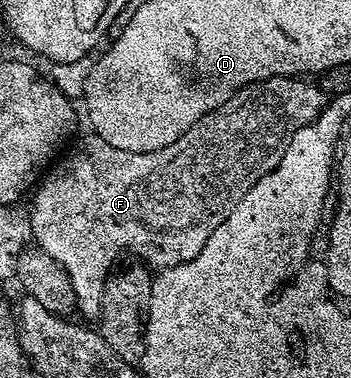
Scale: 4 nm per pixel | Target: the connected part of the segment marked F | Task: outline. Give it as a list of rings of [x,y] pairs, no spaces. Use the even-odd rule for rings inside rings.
[[[291,75],[260,79],[257,83],[251,83],[250,86],[236,91],[225,103],[219,103],[210,113],[206,113],[198,121],[194,121],[194,125],[190,125],[190,129],[183,131],[173,143],[162,149],[154,149],[150,153],[130,153],[126,149],[114,149],[114,145],[102,141],[95,133],[88,133],[85,139],[78,140],[68,152],[65,150],[47,168],[46,174],[39,180],[35,190],[31,192],[32,211],[29,210],[27,216],[32,226],[35,246],[41,247],[46,253],[50,253],[50,257],[54,257],[56,264],[61,267],[72,282],[72,289],[76,298],[75,310],[81,311],[84,315],[92,315],[92,317],[99,316],[100,302],[104,296],[104,285],[109,276],[113,274],[114,268],[117,266],[115,263],[119,261],[120,255],[133,255],[136,258],[133,260],[152,269],[182,265],[186,261],[198,257],[198,253],[202,251],[202,245],[206,245],[206,241],[210,241],[210,233],[214,233],[214,229],[218,229],[218,225],[222,225],[222,221],[234,209],[234,205],[238,205],[238,201],[242,201],[242,197],[246,197],[250,188],[262,177],[266,177],[266,173],[274,170],[278,161],[282,161],[282,151],[288,148],[288,142],[294,137],[294,133],[298,133],[298,129],[313,123],[328,106],[329,96],[324,96],[323,89],[315,87],[312,83],[315,82],[304,77],[293,77]],[[256,142],[260,142],[260,147],[264,151],[252,151],[256,147]]]

